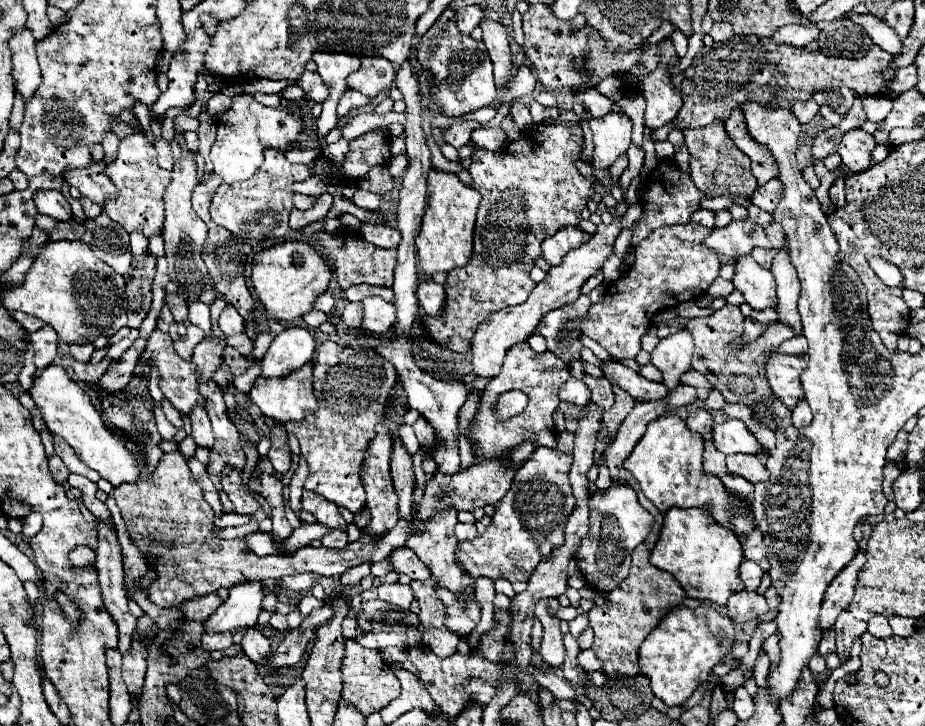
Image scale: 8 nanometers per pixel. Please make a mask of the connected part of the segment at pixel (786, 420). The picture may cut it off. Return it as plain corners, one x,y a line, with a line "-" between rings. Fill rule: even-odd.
731,304
723,306
721,310
717,310
715,314
707,316
707,318
691,318
687,322
687,330
691,332
693,342
695,342
693,368
699,370
723,394
723,398
727,402
745,404
745,406
765,404
765,410
775,420
775,426
787,428
787,426
791,426
791,410
787,410
785,404
773,396
771,386
765,378
765,362
767,362
769,352
775,350
781,342
793,338
795,332
791,334
787,328
783,328
783,324
775,322
775,326
771,326
771,330
765,330
765,334
761,334
751,344
751,348
747,348
743,354
727,354
727,344
743,334
743,320
745,318
743,318
739,306
731,306

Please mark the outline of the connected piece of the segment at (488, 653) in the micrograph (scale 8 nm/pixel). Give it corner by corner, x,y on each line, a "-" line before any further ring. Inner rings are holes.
495,610
495,616
497,616
497,628
481,638
481,646
475,652
479,652
479,656
483,656
485,660
491,660
497,666
503,666
503,664
511,662
511,656
515,656
511,644
505,642
509,612

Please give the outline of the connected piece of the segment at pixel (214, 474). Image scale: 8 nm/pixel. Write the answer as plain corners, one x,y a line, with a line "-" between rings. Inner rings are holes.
205,388
203,396
209,400
207,414
215,434
215,444
211,450
211,462
207,466
207,474
219,490
219,472
229,464
233,468
245,468
245,454
239,439
236,426
227,416
227,408
223,402
223,392
213,388

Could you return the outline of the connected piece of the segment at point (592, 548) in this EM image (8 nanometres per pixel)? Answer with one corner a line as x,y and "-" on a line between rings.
615,482
607,492
593,492
589,504
591,504
591,526
589,534
581,540
575,560
589,588
607,594
613,592
629,576
631,552
637,544
645,540
647,532
651,530
651,514
647,514
647,510
639,504
633,488

